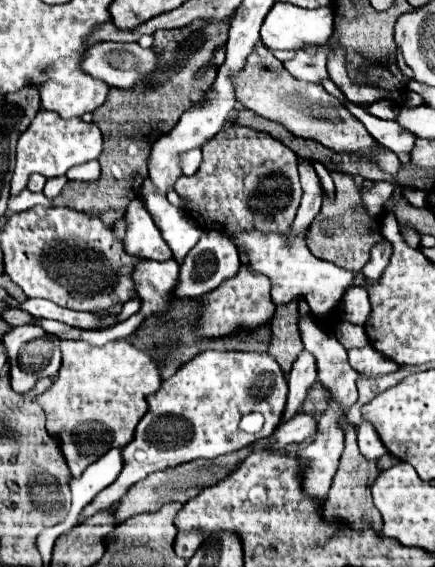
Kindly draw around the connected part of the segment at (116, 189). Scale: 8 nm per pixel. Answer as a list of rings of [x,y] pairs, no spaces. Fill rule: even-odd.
[[[196,20],[188,24],[186,28],[154,32],[152,46],[154,46],[154,52],[158,54],[158,66],[154,74],[146,74],[146,78],[142,78],[142,82],[138,82],[130,90],[110,88],[110,94],[104,106],[92,114],[96,126],[100,126],[104,134],[104,150],[98,156],[98,162],[104,164],[100,180],[98,182],[68,182],[64,190],[58,194],[58,198],[52,200],[54,206],[74,208],[90,216],[96,214],[108,228],[112,228],[124,216],[128,202],[132,202],[140,194],[140,188],[144,180],[148,178],[148,160],[150,160],[152,144],[162,136],[162,132],[158,132],[156,136],[152,136],[150,132],[126,132],[124,130],[126,122],[144,120],[146,124],[146,112],[158,110],[158,116],[162,116],[162,124],[164,124],[166,104],[168,104],[168,124],[172,122],[176,124],[186,110],[202,102],[202,96],[206,96],[206,92],[212,90],[214,78],[218,74],[218,68],[212,66],[210,60],[214,58],[214,52],[226,44],[228,24],[230,20],[226,22]],[[202,68],[204,68],[204,74],[198,76]],[[170,112],[174,112],[174,120]]]

